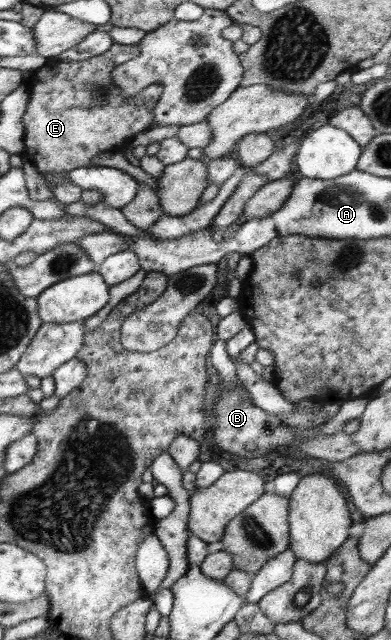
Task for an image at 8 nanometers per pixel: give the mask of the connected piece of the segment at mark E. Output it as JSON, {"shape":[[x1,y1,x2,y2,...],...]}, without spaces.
{"shape":[[114,43,104,54,85,61,60,62,52,59,37,71,31,72,25,83,29,88,29,101,23,115,24,152,23,158,39,174,65,174,77,168,92,165,92,160,100,152,122,150,125,143,137,133,144,131,155,122,155,106,164,92,161,84,151,84,131,98,111,80,111,74,118,65,138,58,137,45]]}

